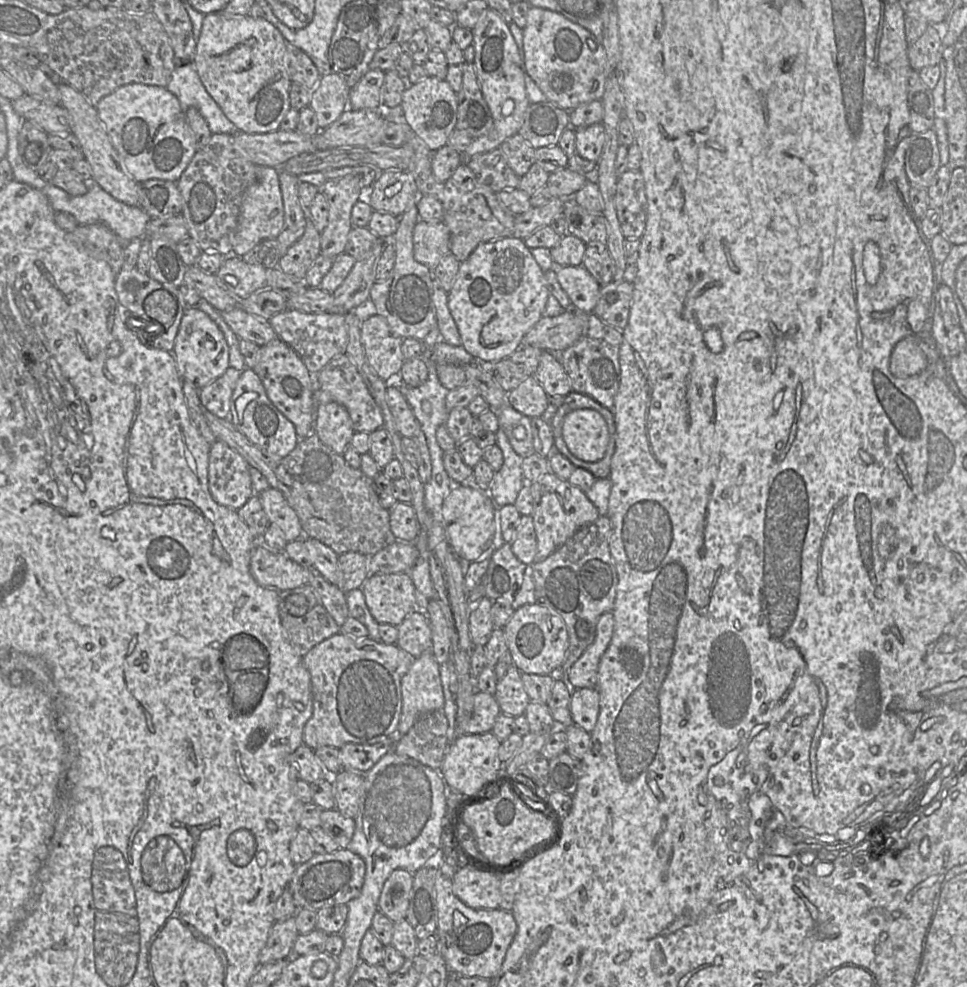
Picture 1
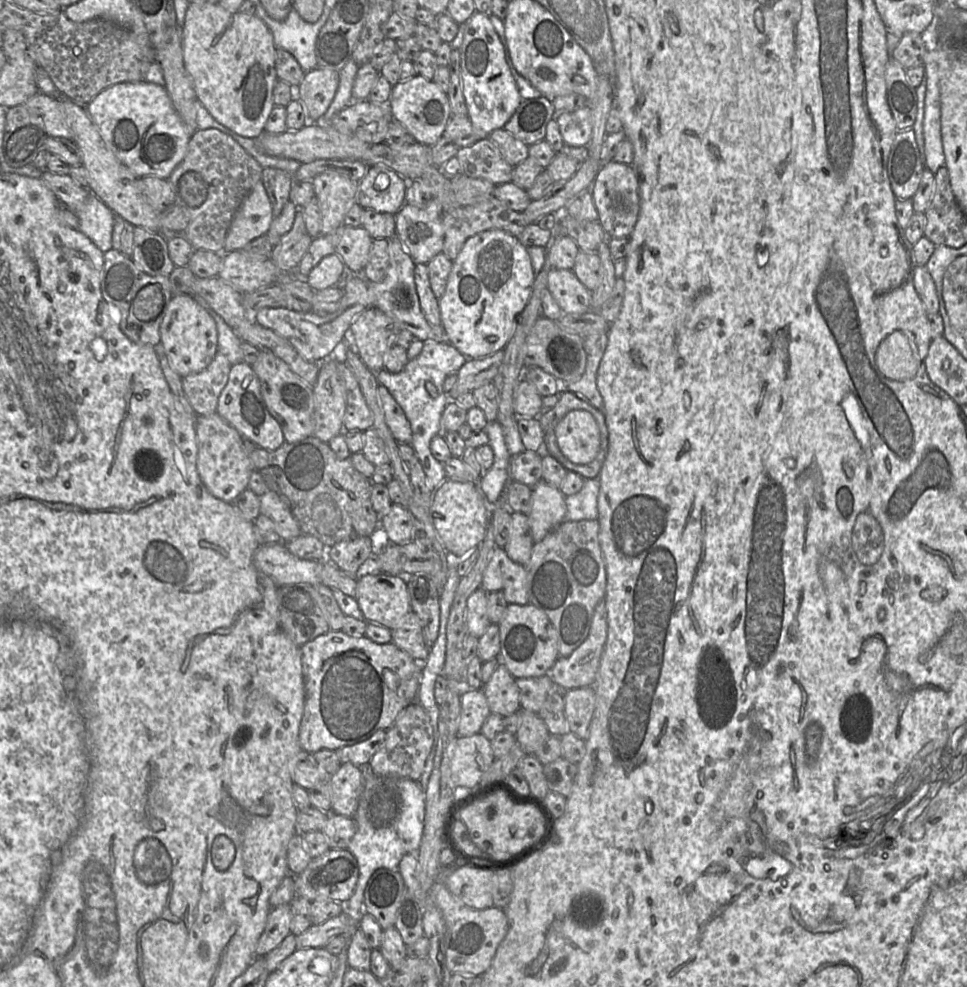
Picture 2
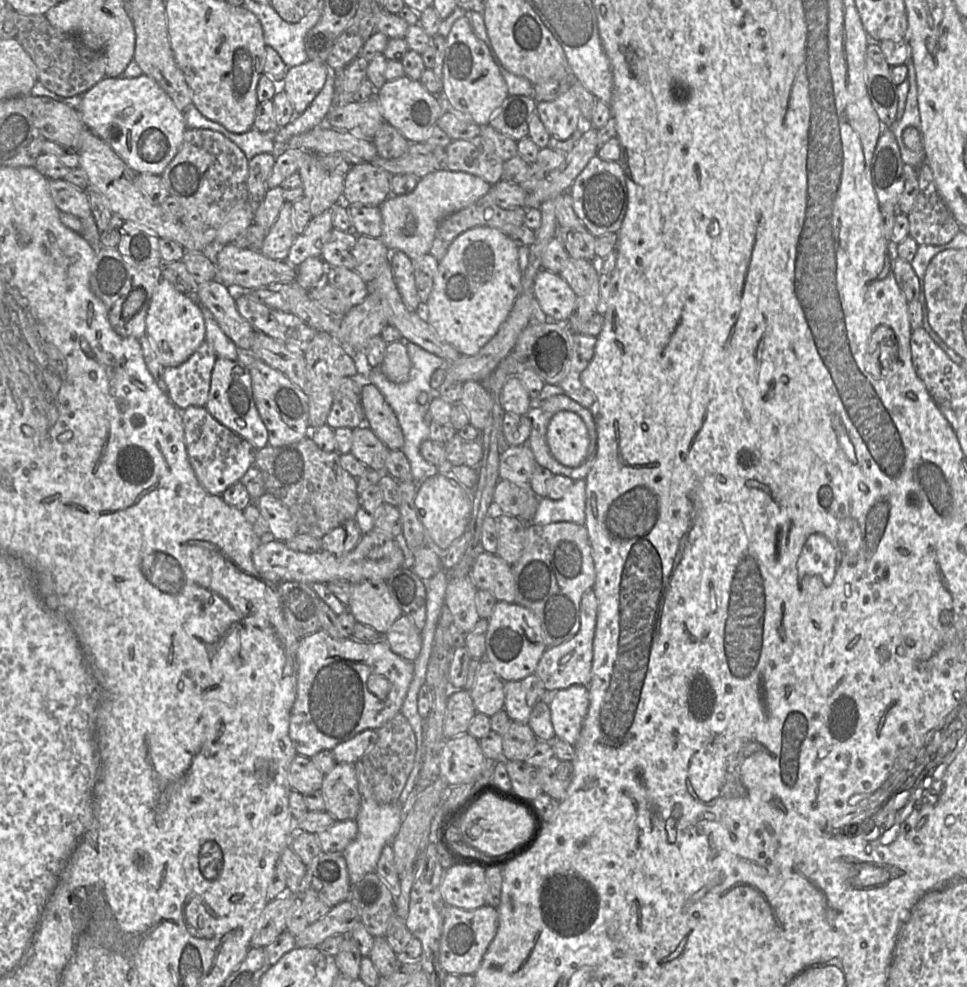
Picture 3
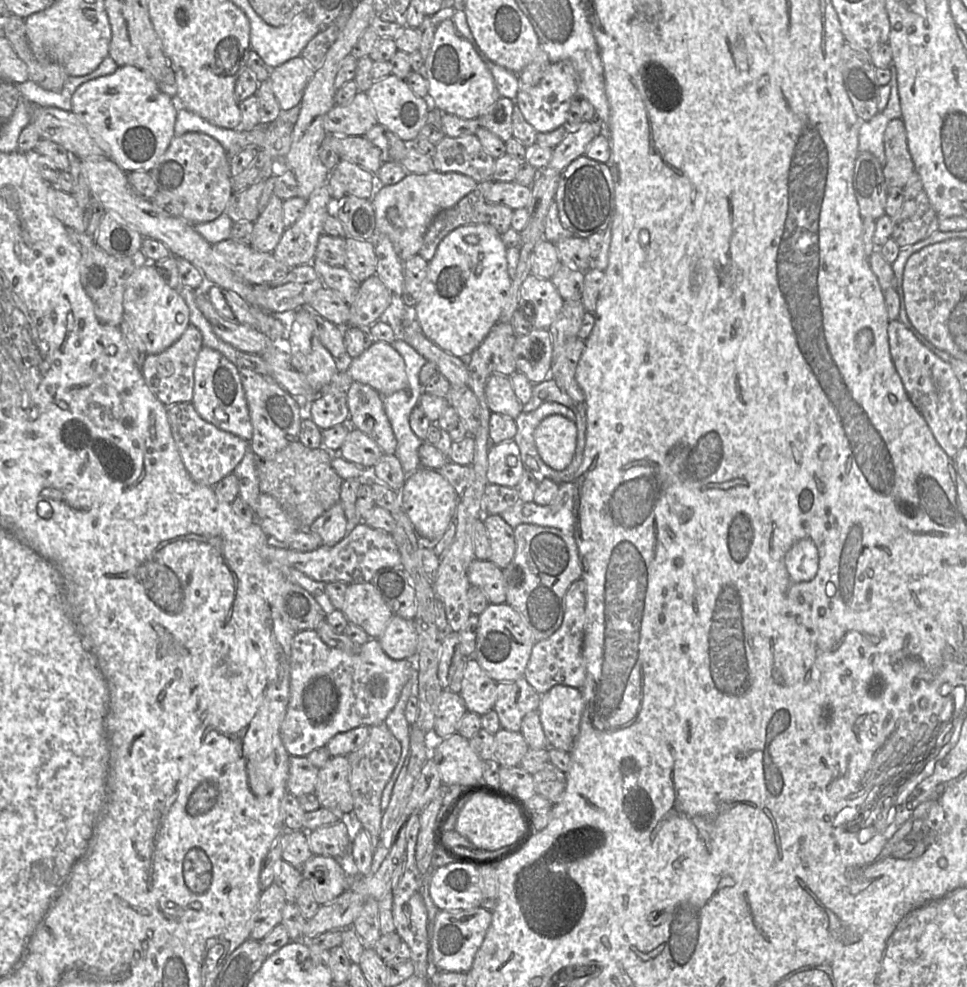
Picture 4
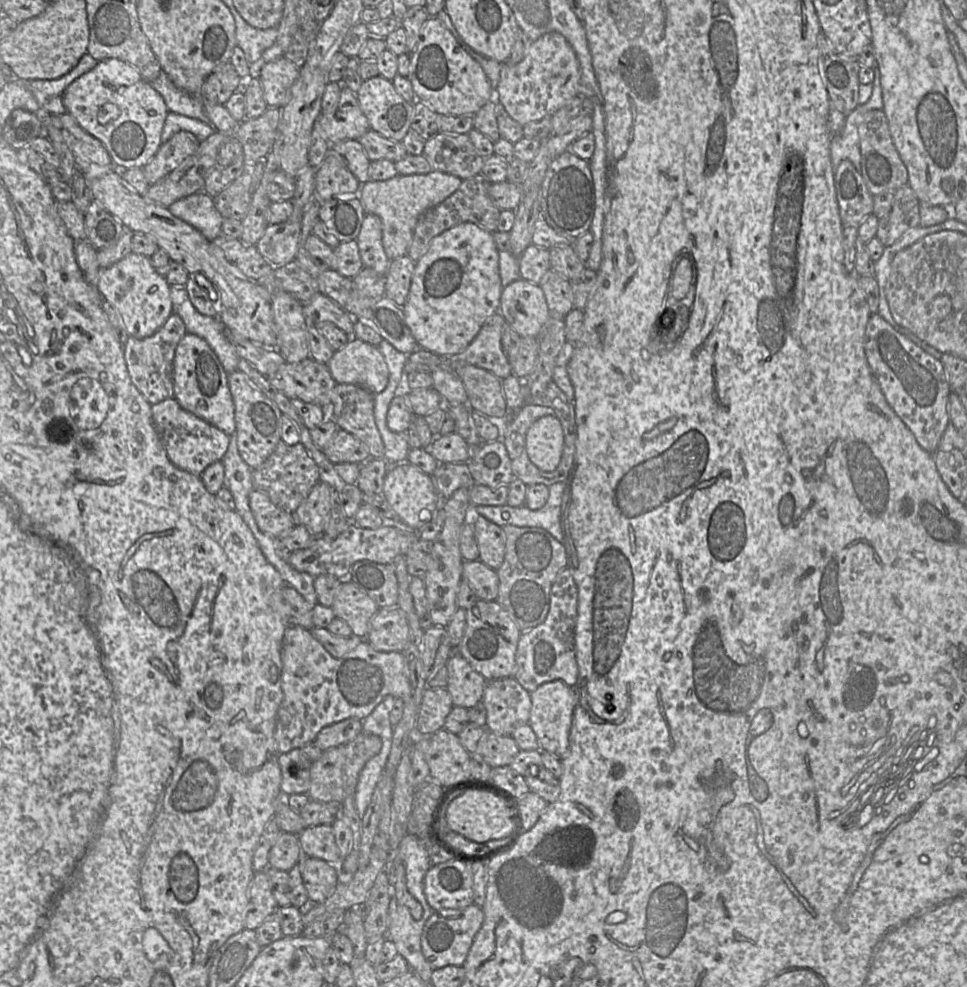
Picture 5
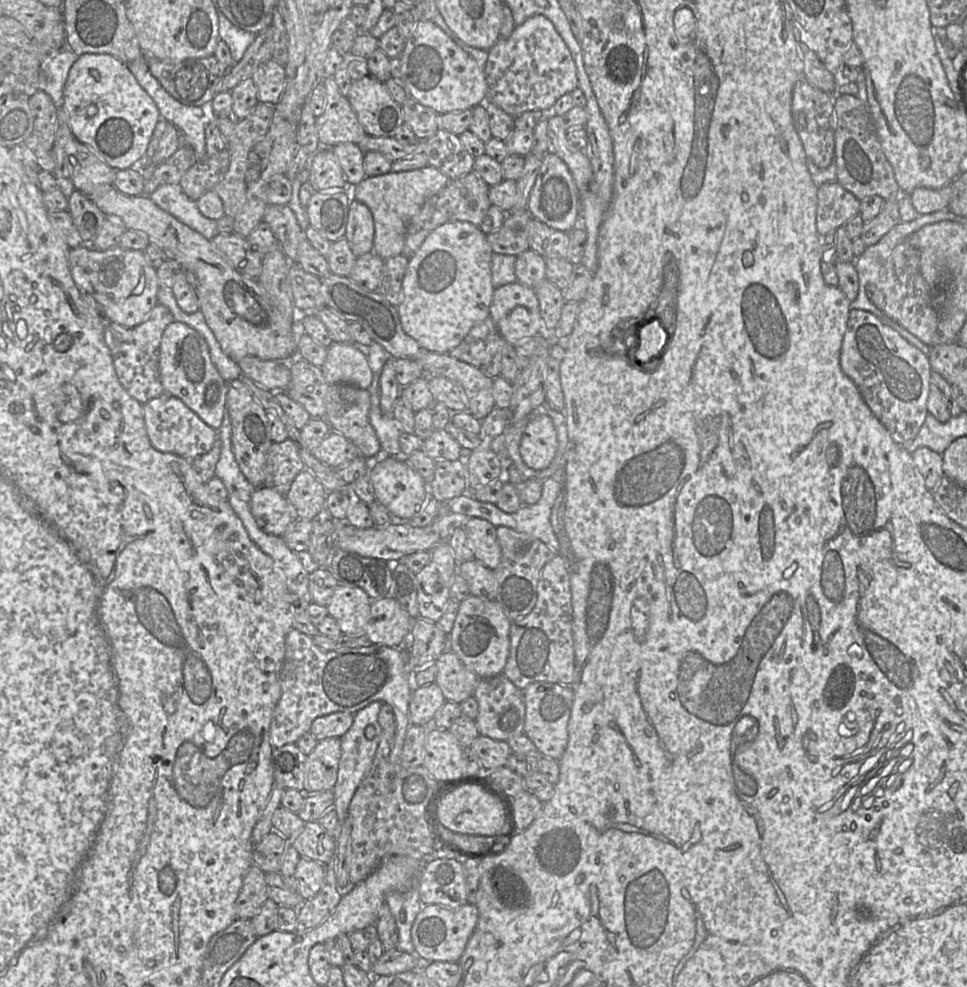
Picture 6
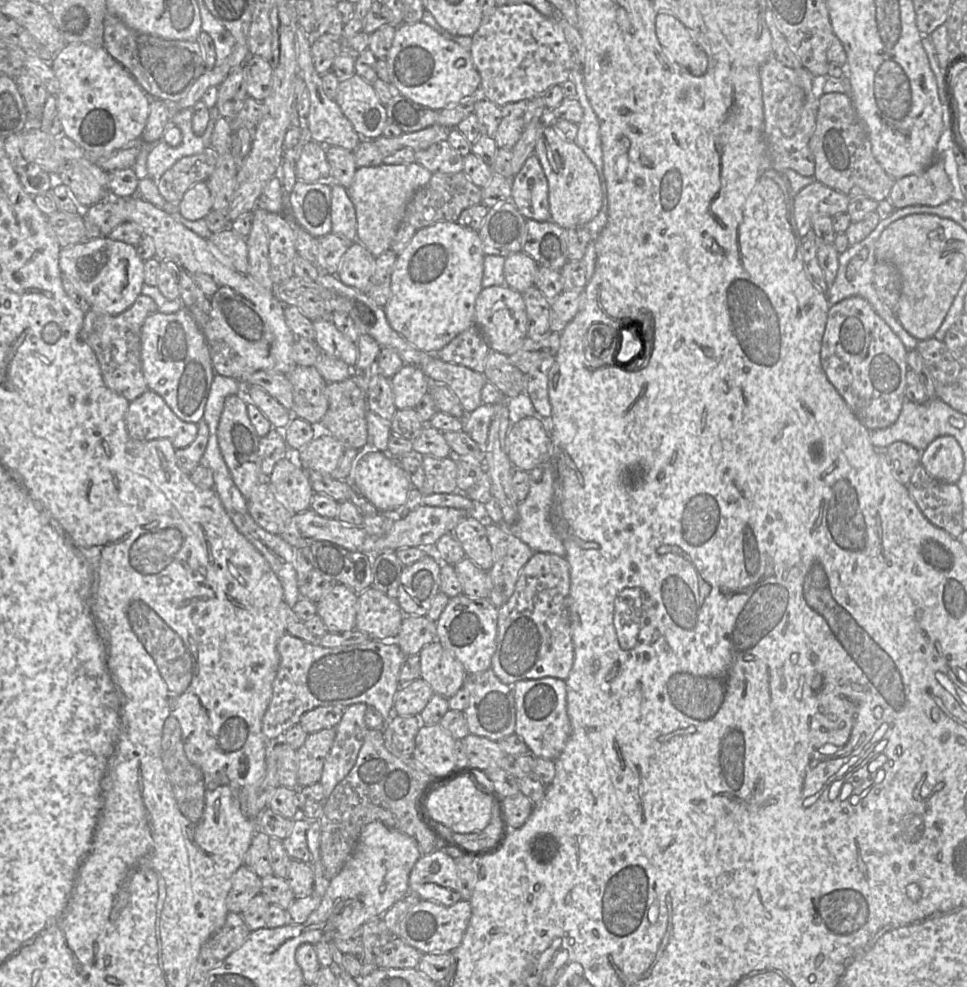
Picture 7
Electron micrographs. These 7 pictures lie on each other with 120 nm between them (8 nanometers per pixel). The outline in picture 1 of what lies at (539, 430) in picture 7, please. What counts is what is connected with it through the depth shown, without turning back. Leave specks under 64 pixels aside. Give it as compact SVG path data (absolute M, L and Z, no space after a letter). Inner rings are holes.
M593 409L570 412L564 420L562 435L570 452L584 462L600 461L609 443L607 423Z

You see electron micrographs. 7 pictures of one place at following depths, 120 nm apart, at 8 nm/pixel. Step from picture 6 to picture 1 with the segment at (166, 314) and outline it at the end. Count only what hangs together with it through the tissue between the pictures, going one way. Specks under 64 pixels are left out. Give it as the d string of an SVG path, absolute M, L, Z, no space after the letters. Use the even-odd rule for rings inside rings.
M230 366L222 376L199 389L201 405L218 418L229 418L230 400L241 372Z

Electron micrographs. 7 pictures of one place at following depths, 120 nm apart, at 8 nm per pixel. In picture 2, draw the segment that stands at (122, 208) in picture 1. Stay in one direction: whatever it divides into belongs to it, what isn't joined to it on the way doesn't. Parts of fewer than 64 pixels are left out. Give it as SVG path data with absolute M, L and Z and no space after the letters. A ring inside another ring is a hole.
M91 194L87 200L76 207L66 207L72 210L79 219L79 230L85 234L103 253L112 248L112 234L115 221L114 212L99 198Z

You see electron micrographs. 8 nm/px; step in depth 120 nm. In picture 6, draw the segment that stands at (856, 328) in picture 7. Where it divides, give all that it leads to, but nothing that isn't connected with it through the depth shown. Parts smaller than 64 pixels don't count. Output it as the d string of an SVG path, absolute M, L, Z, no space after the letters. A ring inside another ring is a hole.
M851 308L840 351L840 367L857 387L871 412L897 443L915 438L926 416L930 388L937 388L950 406L949 384L932 371L928 356L908 343L874 314Z

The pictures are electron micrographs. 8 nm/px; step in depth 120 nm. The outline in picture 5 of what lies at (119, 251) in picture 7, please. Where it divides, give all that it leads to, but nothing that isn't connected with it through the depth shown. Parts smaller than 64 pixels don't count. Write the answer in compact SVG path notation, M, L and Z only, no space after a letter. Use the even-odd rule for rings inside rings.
M74 241L77 265L83 275L93 284L103 298L119 313L126 334L136 339L153 335L173 314L170 286L150 262L150 258L130 253L108 268L100 269L96 260L96 249L87 241Z

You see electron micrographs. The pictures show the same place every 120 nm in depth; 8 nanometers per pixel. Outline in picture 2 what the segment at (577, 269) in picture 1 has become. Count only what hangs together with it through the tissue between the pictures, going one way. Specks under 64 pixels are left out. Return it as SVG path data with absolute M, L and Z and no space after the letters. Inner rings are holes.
M552 269L547 288L565 314L584 314L591 310L592 292L572 270Z

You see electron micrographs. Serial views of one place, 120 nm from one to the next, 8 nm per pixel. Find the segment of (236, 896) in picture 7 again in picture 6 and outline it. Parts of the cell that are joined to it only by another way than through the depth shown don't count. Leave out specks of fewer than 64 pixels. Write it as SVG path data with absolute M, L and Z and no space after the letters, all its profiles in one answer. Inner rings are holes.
M252 865L245 873L236 900L238 918L251 920L269 898L265 875L265 872L256 865Z

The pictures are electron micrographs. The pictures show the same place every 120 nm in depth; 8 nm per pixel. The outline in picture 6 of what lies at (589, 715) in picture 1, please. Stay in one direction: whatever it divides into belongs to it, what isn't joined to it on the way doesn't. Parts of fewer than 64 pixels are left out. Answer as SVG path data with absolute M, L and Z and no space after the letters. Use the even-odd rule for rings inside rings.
M534 682L522 692L525 701L524 734L534 743L539 755L559 761L568 743L568 723L574 701L573 687L551 682Z

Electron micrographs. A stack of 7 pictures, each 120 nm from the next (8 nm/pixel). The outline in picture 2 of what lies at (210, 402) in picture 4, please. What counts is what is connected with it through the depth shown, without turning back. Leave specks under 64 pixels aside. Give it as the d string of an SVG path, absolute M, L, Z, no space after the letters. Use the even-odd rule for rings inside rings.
M245 362L231 366L227 384L218 399L216 413L243 438L258 447L275 450L285 443L280 424L271 415L262 398L259 379Z

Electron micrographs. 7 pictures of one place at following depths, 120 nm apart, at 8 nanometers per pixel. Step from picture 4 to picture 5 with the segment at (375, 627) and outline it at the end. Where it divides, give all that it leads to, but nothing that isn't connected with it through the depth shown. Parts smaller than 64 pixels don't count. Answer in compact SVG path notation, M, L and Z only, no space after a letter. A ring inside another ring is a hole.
M341 583L331 608L335 617L344 620L355 636L366 639L370 622L380 607L354 584Z

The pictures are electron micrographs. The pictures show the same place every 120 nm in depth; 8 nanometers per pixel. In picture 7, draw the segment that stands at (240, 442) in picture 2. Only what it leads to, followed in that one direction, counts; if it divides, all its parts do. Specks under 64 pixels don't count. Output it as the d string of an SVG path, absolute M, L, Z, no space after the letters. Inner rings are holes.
M148 389L129 403L125 414L128 435L133 440L168 439L175 449L188 447L196 438L196 423L178 418L163 398Z

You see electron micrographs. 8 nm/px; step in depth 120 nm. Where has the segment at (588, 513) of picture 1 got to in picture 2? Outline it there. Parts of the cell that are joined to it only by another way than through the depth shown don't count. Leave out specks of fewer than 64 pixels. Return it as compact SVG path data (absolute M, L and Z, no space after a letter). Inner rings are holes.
M540 481L532 487L532 506L528 514L534 543L565 521L566 496L557 487Z

